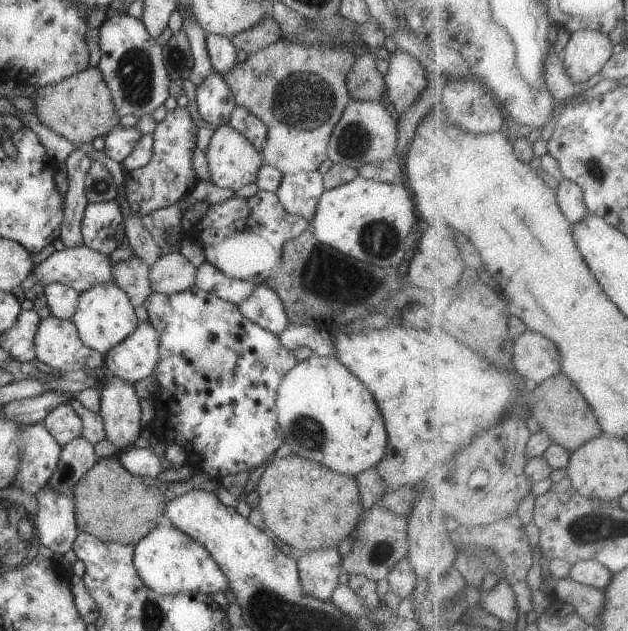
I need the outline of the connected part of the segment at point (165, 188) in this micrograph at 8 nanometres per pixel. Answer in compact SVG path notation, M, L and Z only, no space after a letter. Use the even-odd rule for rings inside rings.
M177 106L169 110L165 118L157 124L152 133L153 157L147 165L128 171L124 176L124 192L131 213L141 217L190 195L199 182L192 165L192 151L196 146L197 132L197 126L193 123L187 106Z

